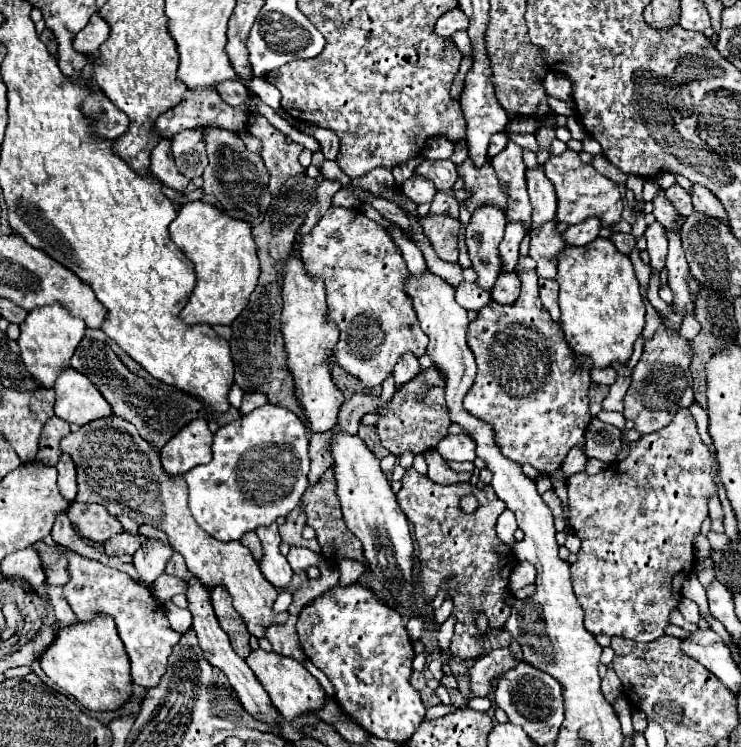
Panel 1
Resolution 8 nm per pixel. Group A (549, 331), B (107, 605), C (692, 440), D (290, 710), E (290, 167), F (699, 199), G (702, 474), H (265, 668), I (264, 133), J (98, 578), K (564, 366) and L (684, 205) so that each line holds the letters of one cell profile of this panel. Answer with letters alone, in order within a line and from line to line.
A K
B J
C G
D H
E I
F
L

